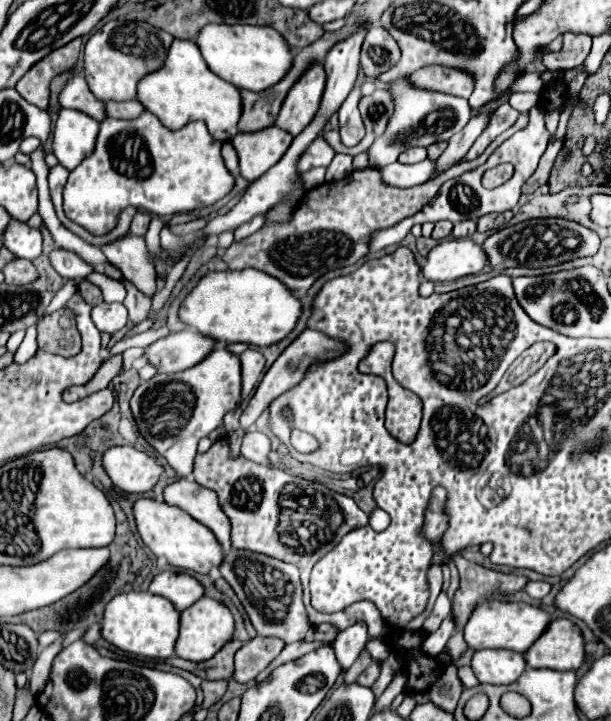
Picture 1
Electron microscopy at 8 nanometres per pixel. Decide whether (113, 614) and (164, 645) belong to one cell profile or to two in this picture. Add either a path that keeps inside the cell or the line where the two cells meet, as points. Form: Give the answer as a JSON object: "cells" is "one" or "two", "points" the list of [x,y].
{"cells":"one","points":[[148,625]]}

